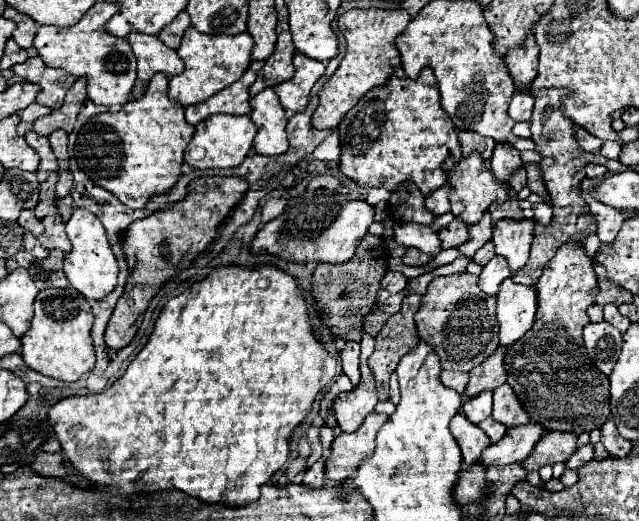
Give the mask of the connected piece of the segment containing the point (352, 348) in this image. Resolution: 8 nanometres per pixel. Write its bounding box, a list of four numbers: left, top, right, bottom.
[340,342,360,386]

